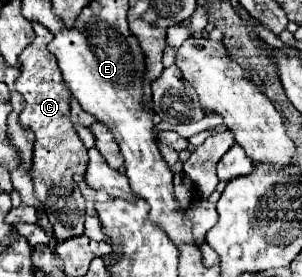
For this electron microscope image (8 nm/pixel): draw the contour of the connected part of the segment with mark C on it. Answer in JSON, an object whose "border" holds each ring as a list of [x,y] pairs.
{"border":[[[34,23],[34,31],[34,43],[30,43],[20,55],[20,77],[16,81],[16,91],[26,99],[26,107],[20,113],[20,125],[34,131],[36,135],[34,165],[30,171],[34,181],[34,193],[38,201],[44,203],[46,215],[54,225],[54,235],[58,243],[62,243],[66,239],[84,235],[86,203],[72,177],[74,173],[86,173],[88,149],[84,147],[84,143],[74,131],[74,125],[70,123],[72,95],[62,85],[56,57],[46,49],[46,45],[52,41],[52,33],[40,23]]]}

